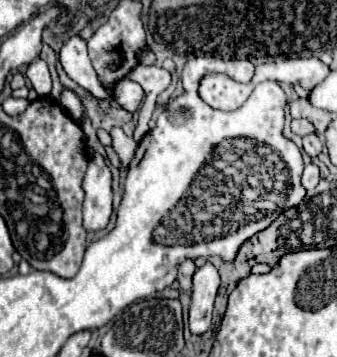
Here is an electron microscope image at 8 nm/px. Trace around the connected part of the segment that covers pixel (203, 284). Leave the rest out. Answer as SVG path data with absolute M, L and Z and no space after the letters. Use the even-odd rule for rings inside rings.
M212 263L202 265L194 273L192 285L192 303L190 303L190 331L194 335L202 335L212 327L212 309L218 293L220 275Z

